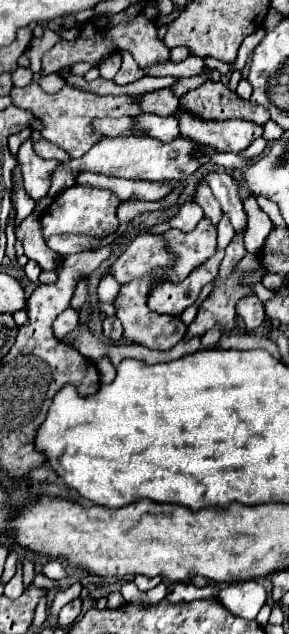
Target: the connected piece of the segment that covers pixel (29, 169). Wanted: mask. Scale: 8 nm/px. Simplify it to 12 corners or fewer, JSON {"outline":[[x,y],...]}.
{"outline":[[29,139],[21,145],[21,165],[27,195],[41,201],[49,191],[49,175],[59,161],[35,155]]}

